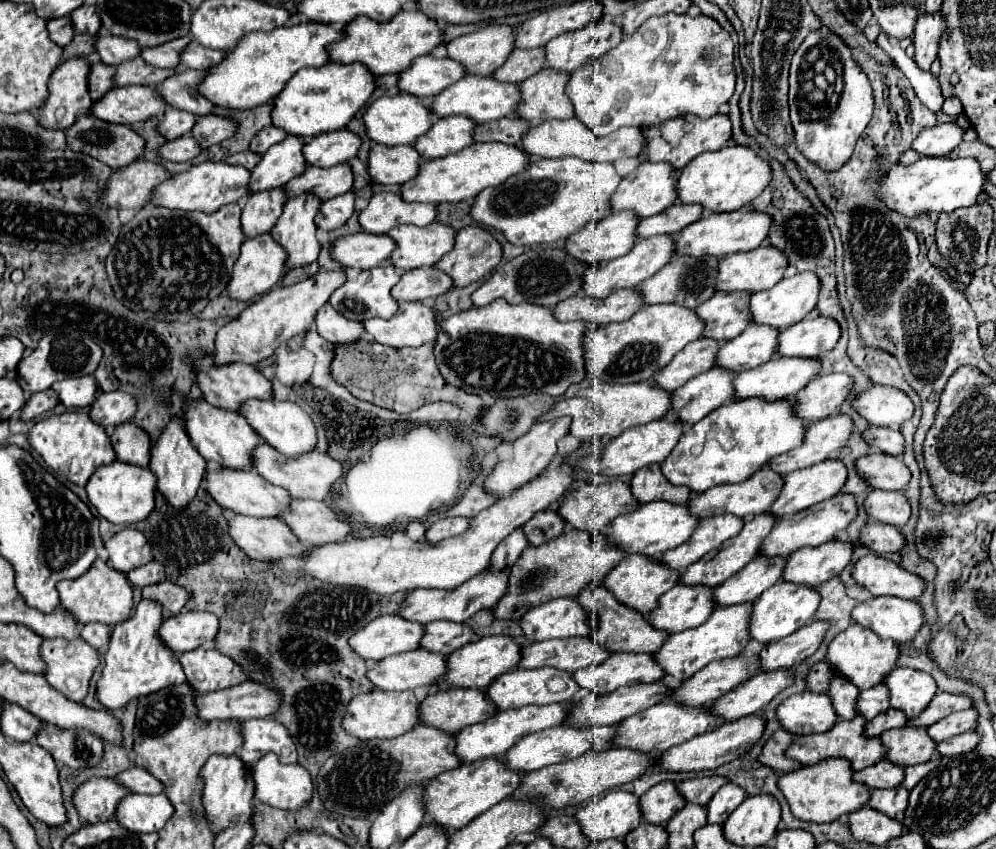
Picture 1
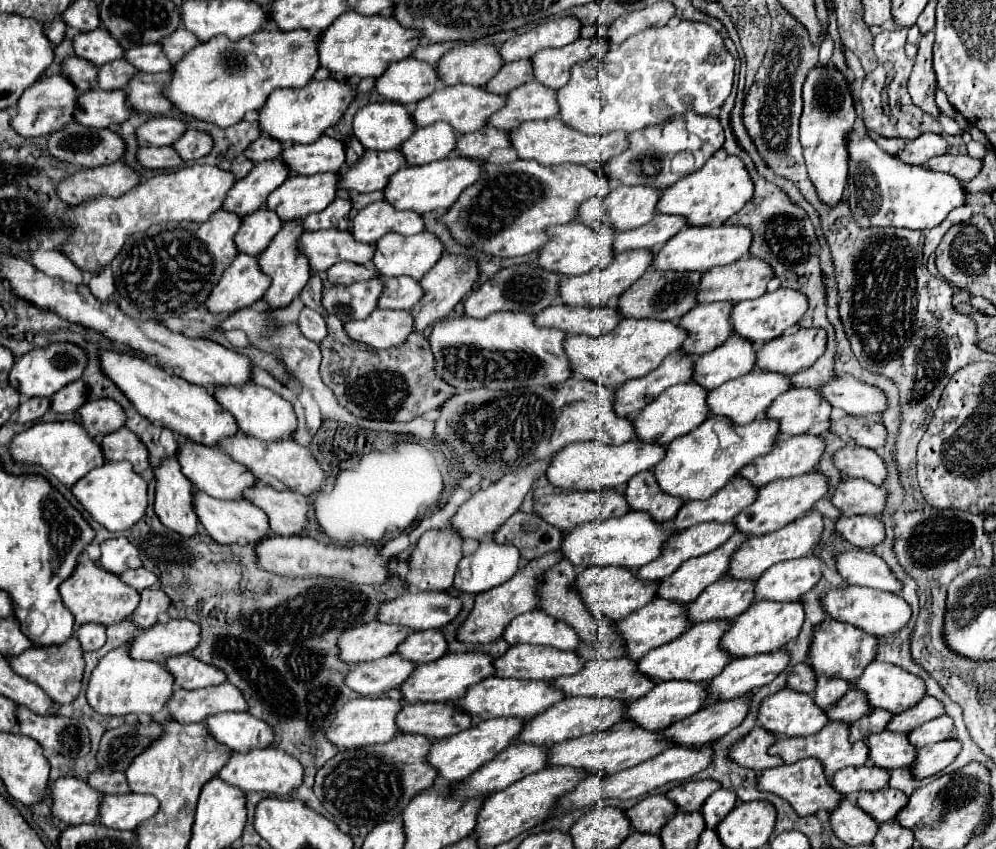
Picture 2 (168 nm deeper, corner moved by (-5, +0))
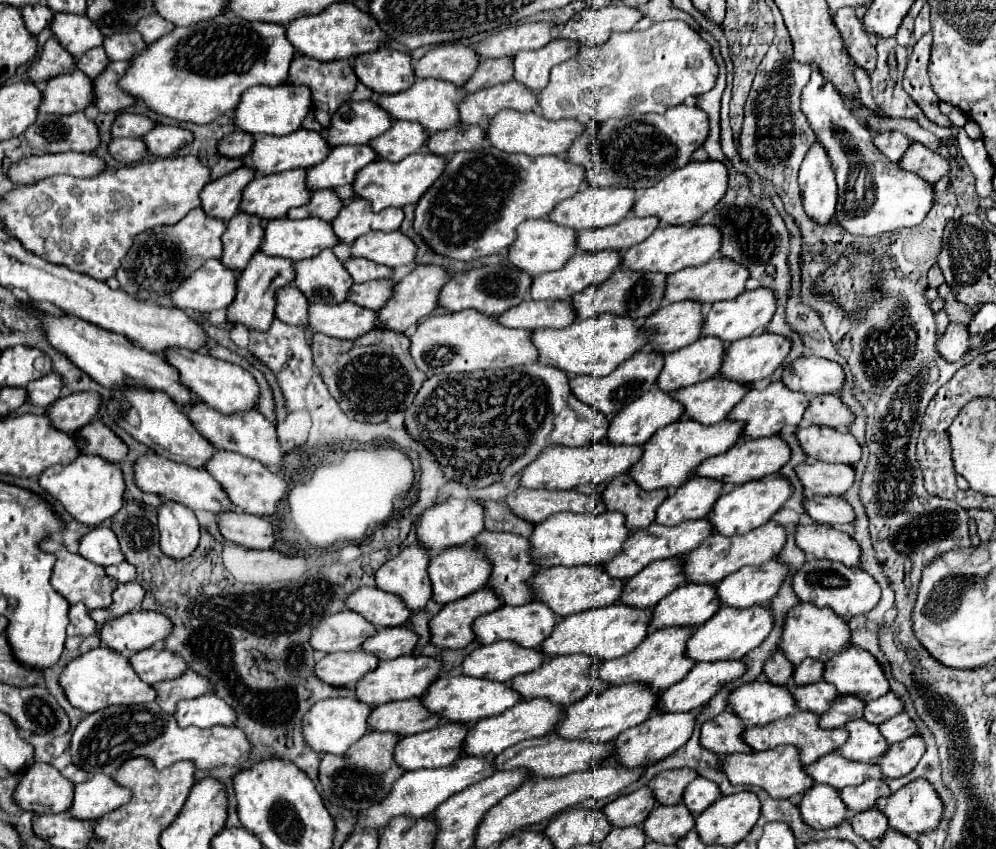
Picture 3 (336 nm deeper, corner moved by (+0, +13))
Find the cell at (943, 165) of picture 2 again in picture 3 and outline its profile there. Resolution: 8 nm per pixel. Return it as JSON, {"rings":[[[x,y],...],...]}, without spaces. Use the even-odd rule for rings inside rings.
{"rings":[[[912,142],[912,146],[908,148],[908,152],[902,156],[900,166],[908,168],[912,172],[918,172],[930,184],[938,182],[942,176],[946,176],[950,172],[950,160],[944,158],[944,156],[940,156],[934,150],[926,148],[920,142]]]}

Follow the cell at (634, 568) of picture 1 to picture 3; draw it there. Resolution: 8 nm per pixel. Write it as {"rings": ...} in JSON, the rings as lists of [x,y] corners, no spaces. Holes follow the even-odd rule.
{"rings":[[[592,564],[552,566],[552,568],[540,570],[538,576],[534,576],[532,592],[534,592],[534,600],[548,604],[558,616],[566,618],[576,612],[584,612],[590,608],[602,608],[602,606],[618,602],[622,590],[624,590],[624,584],[626,582],[620,578],[610,578],[608,572],[604,570],[604,566],[592,566]]]}

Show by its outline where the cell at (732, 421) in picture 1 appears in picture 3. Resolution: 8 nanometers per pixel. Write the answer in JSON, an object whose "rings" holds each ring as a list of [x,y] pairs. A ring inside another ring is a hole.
{"rings":[[[682,418],[674,424],[668,424],[666,428],[660,428],[660,432],[654,432],[654,436],[644,444],[644,454],[638,464],[632,466],[632,478],[640,484],[644,490],[658,490],[658,488],[680,488],[684,486],[692,476],[694,470],[708,458],[724,454],[728,448],[732,448],[744,434],[744,422],[734,420],[722,420],[720,424],[700,424],[690,418]]]}

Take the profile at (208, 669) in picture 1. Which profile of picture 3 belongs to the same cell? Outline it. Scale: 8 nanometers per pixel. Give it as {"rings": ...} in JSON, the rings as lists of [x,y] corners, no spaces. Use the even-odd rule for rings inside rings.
{"rings":[[[146,648],[144,652],[134,654],[130,658],[130,662],[132,662],[136,674],[148,684],[174,680],[188,670],[188,664],[184,662],[184,658],[170,650]]]}

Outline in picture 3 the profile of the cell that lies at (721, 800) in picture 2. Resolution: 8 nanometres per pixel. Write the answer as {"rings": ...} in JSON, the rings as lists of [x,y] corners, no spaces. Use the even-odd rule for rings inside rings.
{"rings":[[[698,776],[684,792],[684,804],[688,806],[688,810],[692,810],[692,814],[704,812],[718,798],[720,798],[720,788],[712,780],[702,776]]]}

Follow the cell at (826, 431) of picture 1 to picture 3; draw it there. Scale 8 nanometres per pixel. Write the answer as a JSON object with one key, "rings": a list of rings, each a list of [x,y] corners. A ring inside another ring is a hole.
{"rings":[[[778,434],[756,438],[756,440],[740,440],[736,446],[732,446],[728,452],[714,456],[712,460],[706,460],[696,470],[696,476],[706,476],[714,480],[722,480],[726,484],[744,484],[748,480],[756,480],[760,476],[776,474],[792,456],[792,448],[782,440]]]}

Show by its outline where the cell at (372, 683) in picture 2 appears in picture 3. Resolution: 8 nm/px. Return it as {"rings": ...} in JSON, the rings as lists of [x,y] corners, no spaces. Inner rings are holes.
{"rings":[[[366,650],[326,654],[316,662],[316,674],[320,680],[332,686],[354,686],[364,674],[378,666],[378,658]]]}

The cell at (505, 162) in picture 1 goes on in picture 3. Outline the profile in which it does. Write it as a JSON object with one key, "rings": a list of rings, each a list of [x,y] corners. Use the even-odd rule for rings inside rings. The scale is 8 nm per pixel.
{"rings":[[[428,150],[416,152],[396,164],[388,162],[388,160],[374,160],[364,170],[360,170],[360,176],[354,182],[354,190],[360,198],[370,200],[372,208],[376,212],[380,212],[382,208],[388,208],[388,206],[402,208],[406,204],[416,204],[416,200],[420,200],[424,196],[424,192],[440,178],[440,174],[444,174],[446,164],[448,164],[446,156],[438,156]]]}

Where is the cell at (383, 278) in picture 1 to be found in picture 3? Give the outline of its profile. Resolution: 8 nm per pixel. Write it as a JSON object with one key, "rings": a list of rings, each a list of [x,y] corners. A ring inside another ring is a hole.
{"rings":[[[332,250],[300,260],[294,268],[294,286],[308,298],[310,304],[342,304],[348,300],[352,276],[348,276],[346,268],[332,254]]]}

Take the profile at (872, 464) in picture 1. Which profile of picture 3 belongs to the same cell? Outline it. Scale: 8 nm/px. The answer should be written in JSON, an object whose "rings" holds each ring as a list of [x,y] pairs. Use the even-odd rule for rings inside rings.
{"rings":[[[808,426],[798,430],[798,440],[806,454],[814,460],[834,464],[856,464],[862,458],[862,446],[846,430]]]}

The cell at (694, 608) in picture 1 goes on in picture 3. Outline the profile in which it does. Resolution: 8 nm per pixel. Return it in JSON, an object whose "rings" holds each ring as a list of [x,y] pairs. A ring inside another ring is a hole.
{"rings":[[[610,604],[604,608],[590,609],[564,618],[556,624],[550,638],[544,640],[540,650],[548,656],[564,656],[564,654],[588,654],[600,660],[614,660],[628,652],[632,652],[650,632],[652,608],[636,608],[628,604]]]}

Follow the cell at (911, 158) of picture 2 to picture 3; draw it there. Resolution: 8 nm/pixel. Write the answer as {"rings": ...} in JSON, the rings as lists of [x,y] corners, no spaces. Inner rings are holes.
{"rings":[[[884,132],[874,136],[874,144],[880,148],[880,152],[884,152],[884,156],[888,156],[888,160],[898,162],[910,148],[912,140],[902,132]]]}

